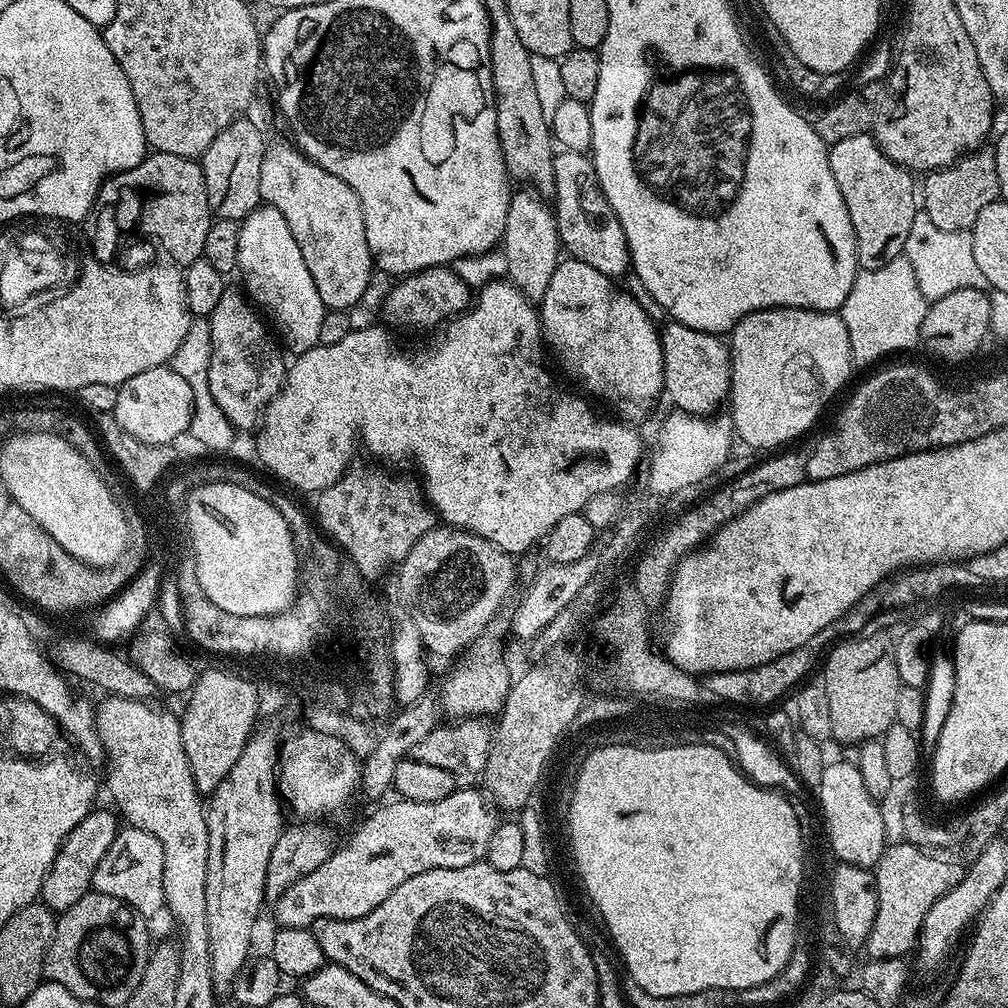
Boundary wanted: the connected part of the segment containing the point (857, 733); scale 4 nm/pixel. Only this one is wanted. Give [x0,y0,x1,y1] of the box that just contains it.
[822,636,902,746]

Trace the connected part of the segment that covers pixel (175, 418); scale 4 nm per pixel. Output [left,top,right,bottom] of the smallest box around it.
[115,366,194,444]

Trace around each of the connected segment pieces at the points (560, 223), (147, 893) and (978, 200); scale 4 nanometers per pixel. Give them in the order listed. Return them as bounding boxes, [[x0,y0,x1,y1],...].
[[554,151,630,278],[92,826,164,918],[922,146,1000,232]]

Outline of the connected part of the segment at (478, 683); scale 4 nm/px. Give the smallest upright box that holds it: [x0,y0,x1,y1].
[438,618,513,721]

